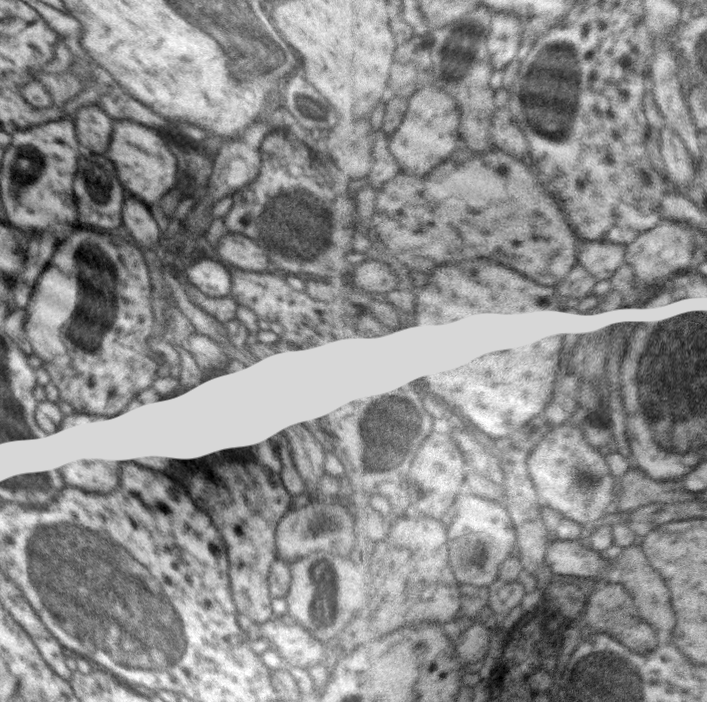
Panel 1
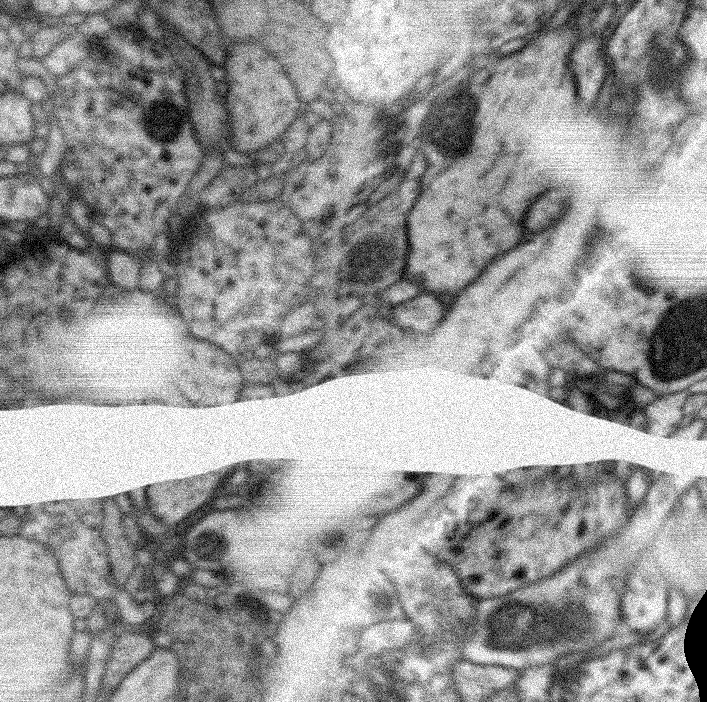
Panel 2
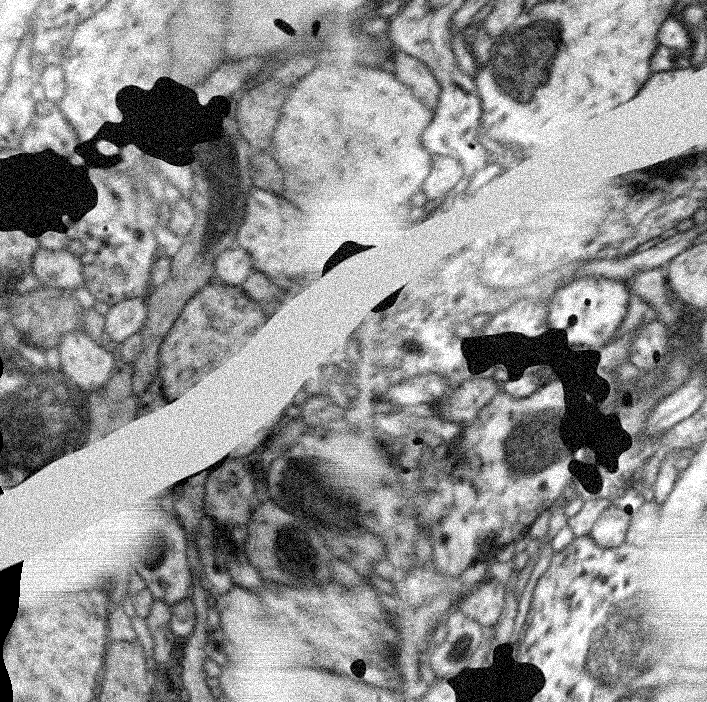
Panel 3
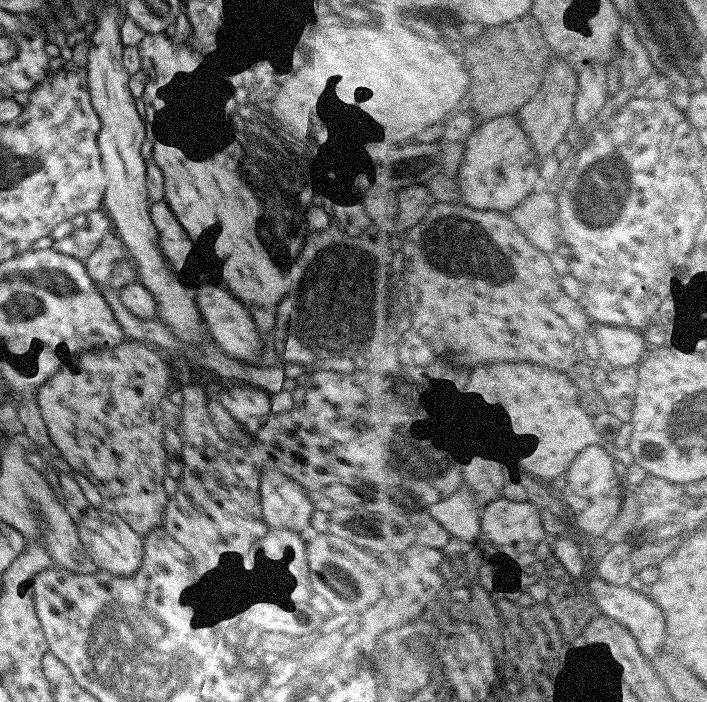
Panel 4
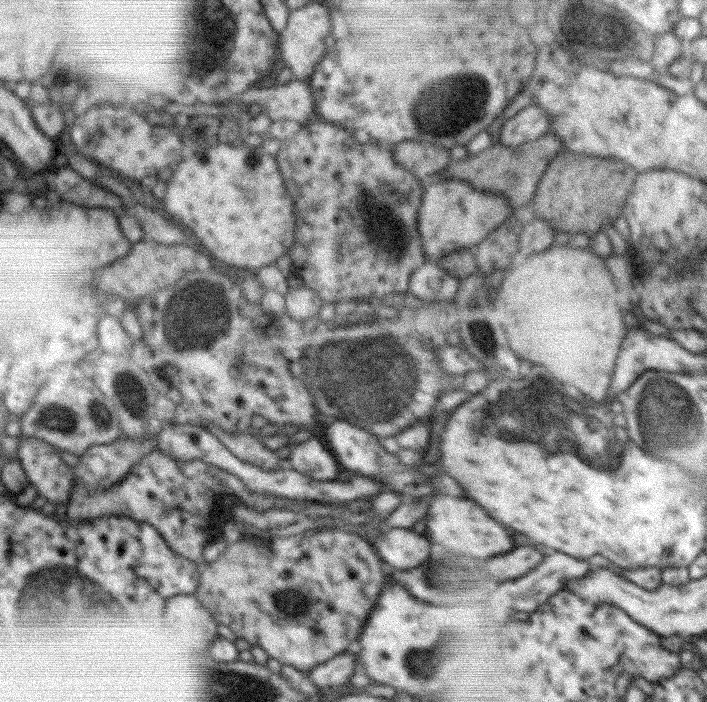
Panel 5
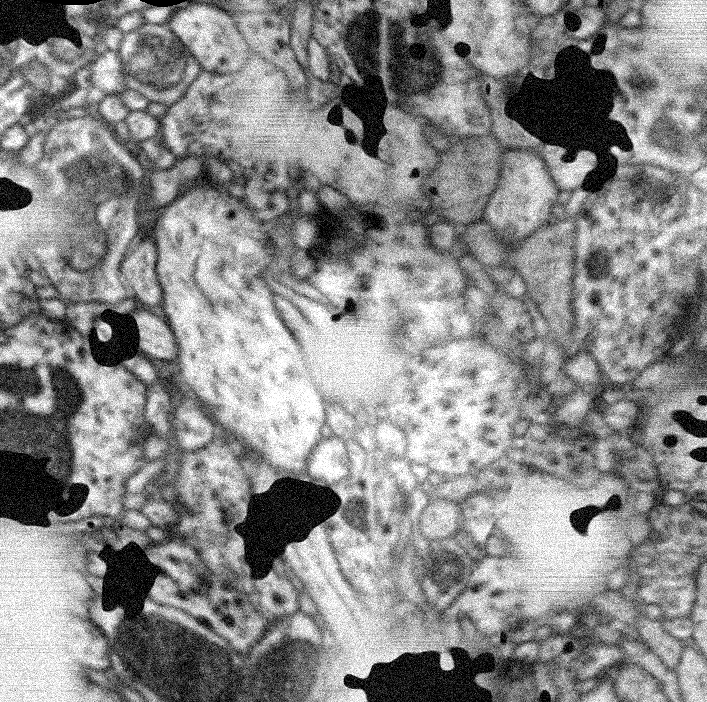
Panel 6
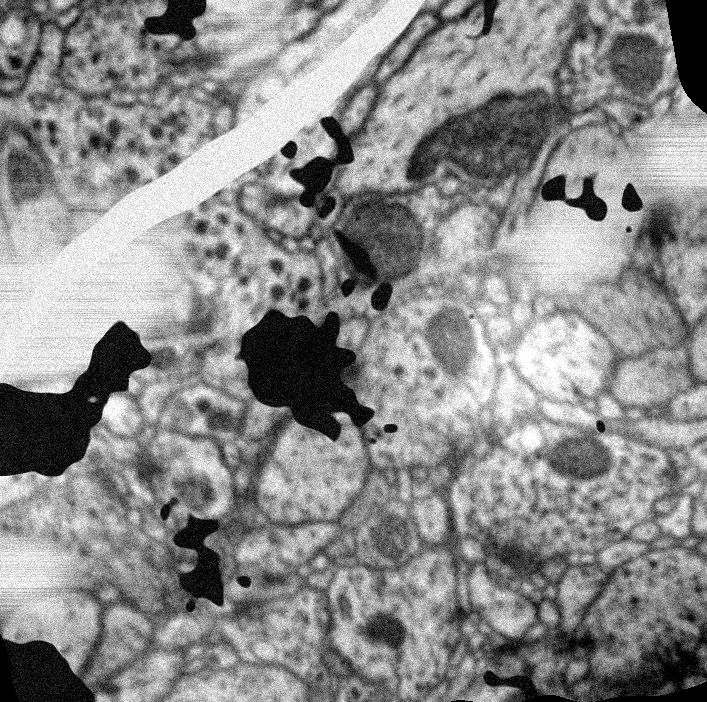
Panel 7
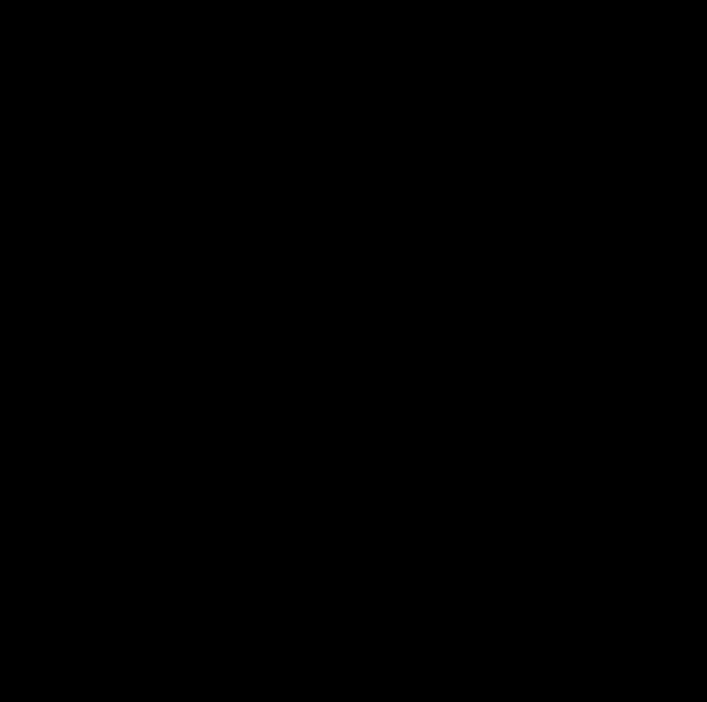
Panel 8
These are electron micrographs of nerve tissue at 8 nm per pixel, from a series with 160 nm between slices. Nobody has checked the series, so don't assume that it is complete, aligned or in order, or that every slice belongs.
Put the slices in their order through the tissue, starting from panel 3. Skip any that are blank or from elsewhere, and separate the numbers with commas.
3, 1, 5, 4, 7, 2, 6

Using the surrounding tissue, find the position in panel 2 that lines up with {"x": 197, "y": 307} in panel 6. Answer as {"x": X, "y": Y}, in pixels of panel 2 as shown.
{"x": 511, "y": 179}

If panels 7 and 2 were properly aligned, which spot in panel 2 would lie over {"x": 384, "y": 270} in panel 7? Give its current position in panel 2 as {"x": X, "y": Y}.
{"x": 347, "y": 267}

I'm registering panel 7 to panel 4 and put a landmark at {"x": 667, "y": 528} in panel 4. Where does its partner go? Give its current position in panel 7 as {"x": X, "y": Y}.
{"x": 276, "y": 649}

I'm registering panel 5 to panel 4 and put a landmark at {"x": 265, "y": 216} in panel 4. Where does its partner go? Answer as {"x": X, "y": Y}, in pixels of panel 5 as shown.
{"x": 497, "y": 437}

